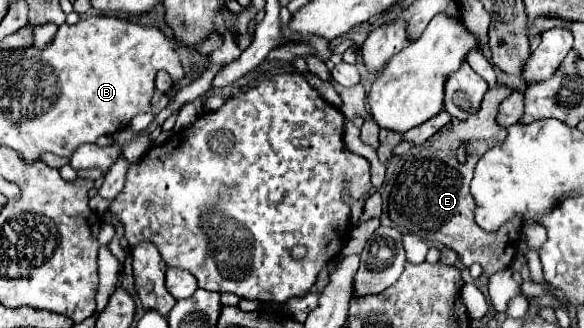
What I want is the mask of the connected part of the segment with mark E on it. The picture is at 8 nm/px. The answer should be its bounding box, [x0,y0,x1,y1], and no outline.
[389,86,519,284]

